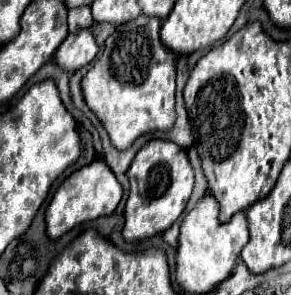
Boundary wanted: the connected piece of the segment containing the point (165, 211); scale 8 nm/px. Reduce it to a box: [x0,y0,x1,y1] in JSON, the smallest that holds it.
[123,139,193,241]

